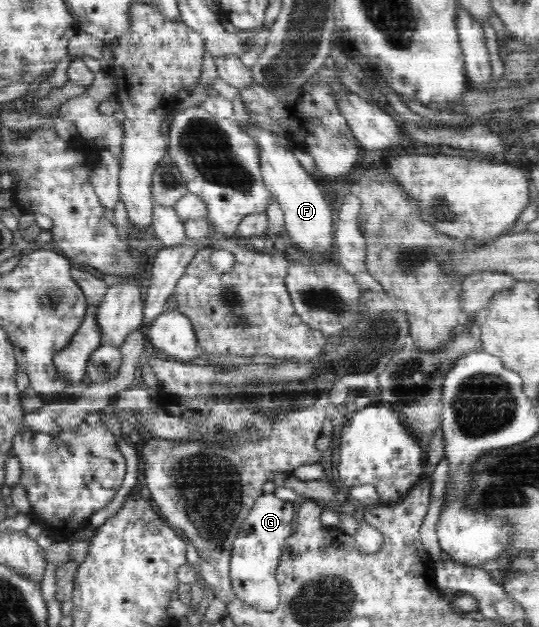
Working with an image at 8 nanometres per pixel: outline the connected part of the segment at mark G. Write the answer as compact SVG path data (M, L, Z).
M266 493L255 500L233 541L229 576L235 597L261 611L274 611L280 603L277 567L284 542L294 531L296 509L292 502L276 497L275 493Z

